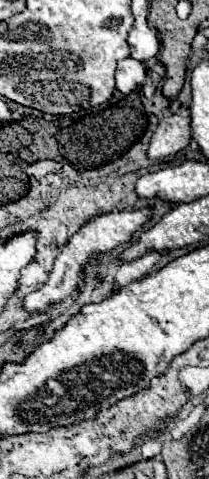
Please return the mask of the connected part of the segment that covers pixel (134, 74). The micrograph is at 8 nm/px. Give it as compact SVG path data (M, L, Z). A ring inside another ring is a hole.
M125 58L117 62L115 70L115 86L123 94L131 94L137 86L145 82L145 68L135 58Z

